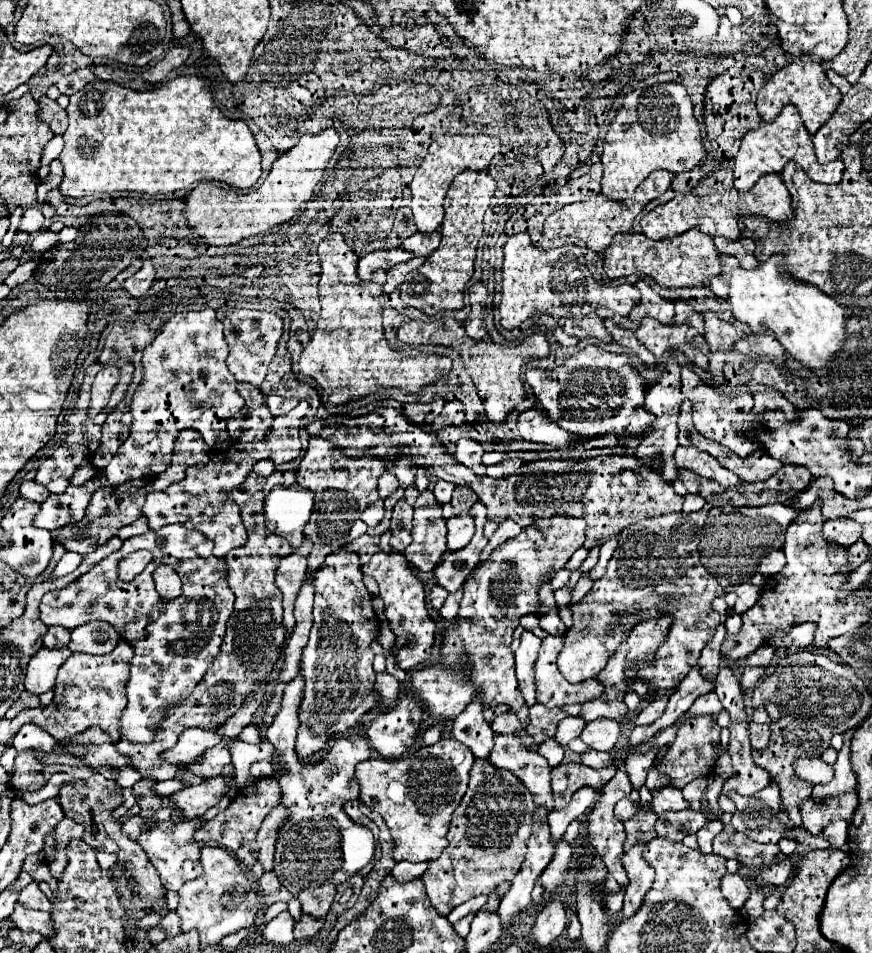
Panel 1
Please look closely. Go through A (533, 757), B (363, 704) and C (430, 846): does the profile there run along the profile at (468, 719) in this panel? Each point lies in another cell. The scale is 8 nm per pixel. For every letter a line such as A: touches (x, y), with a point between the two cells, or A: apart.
A: touches (492, 747)
B: apart
C: touches (465, 745)

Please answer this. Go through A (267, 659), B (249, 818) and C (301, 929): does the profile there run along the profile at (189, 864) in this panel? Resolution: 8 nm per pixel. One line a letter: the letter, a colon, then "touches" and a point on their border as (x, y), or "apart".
A: touches (151, 775)
B: touches (193, 836)
C: apart

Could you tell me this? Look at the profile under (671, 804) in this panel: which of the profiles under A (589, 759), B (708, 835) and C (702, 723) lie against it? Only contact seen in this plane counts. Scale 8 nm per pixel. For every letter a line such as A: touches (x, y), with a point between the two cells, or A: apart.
A: apart
B: apart
C: touches (675, 787)

